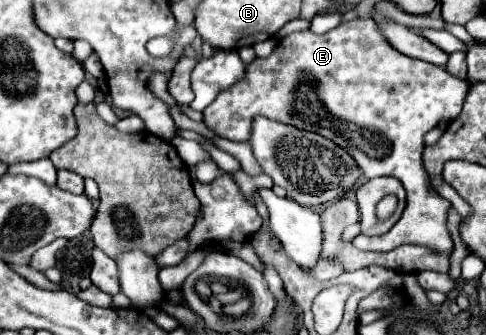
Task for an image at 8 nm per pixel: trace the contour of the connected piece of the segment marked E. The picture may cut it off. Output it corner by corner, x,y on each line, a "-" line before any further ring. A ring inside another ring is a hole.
355,19
349,23
341,23
339,27
323,35
313,35
311,31
305,31
291,33
289,37
285,37
285,41
279,41
271,57
255,59
253,63
249,63
245,77
215,97
215,101
203,111
203,121
213,133
221,133
221,137
231,141
249,139
249,125
255,115
293,125
297,129
309,129
331,139
355,159
365,179
383,175
395,177
403,183
407,191
407,207
401,219
391,227
391,231
379,237
355,237
353,245
357,249
389,251
399,245
421,245
433,249
435,253
447,253
453,249
453,241
447,229
447,213
451,209
451,203
429,191
421,153
425,147
425,133
431,131
441,119
451,121
453,117
457,117
463,109
465,93
467,81
451,75
449,71
445,71
445,67
437,67
433,63
425,63
397,53
377,33
377,25
373,19
-
315,97
327,111
315,111

